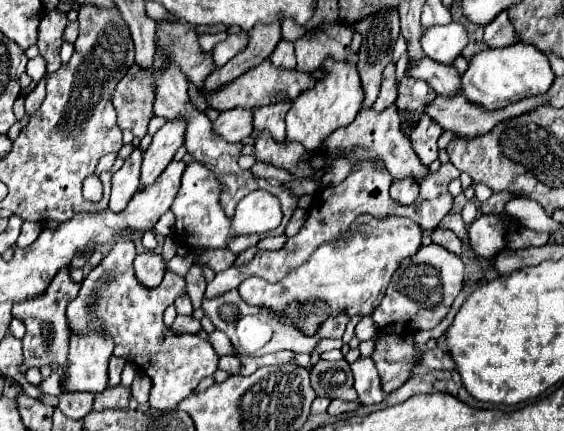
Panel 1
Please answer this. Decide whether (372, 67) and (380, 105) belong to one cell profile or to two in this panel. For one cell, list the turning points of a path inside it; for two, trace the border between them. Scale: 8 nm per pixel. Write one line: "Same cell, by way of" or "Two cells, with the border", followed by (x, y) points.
Two cells, with the border (372, 108), (374, 106), (374, 103), (376, 102), (377, 96), (380, 94), (382, 75), (384, 69), (392, 62)

